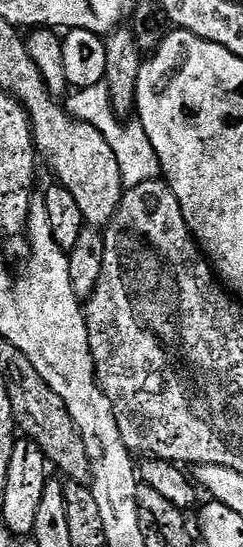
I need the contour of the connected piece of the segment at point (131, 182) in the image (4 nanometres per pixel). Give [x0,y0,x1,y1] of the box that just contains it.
[64,82,161,189]

